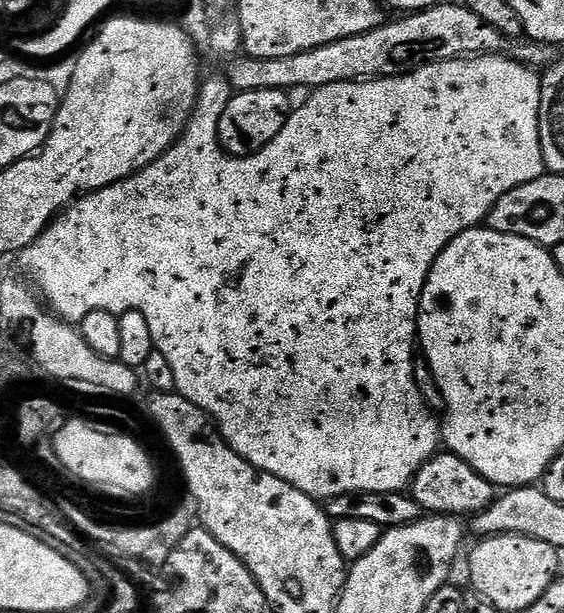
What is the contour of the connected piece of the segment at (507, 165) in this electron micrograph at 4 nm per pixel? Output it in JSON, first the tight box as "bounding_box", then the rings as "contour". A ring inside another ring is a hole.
{"bounding_box":[18,53,545,499],"contour":[[[482,53],[478,57],[455,57],[449,61],[435,61],[397,77],[375,77],[372,81],[330,83],[321,89],[311,90],[310,95],[305,96],[308,98],[301,105],[299,102],[295,106],[294,127],[283,129],[281,133],[274,135],[270,146],[272,161],[260,161],[262,159],[260,153],[252,153],[248,157],[229,157],[220,148],[220,140],[216,132],[218,102],[228,101],[234,92],[227,76],[220,75],[220,78],[212,85],[213,94],[202,91],[197,95],[190,123],[185,125],[183,133],[176,138],[176,142],[157,161],[150,163],[144,169],[139,169],[131,177],[122,179],[118,183],[95,189],[92,193],[75,198],[67,209],[52,218],[52,222],[49,223],[48,228],[42,231],[42,235],[38,235],[38,239],[34,239],[25,249],[20,250],[18,260],[20,260],[21,267],[25,269],[23,272],[27,274],[31,284],[35,286],[41,298],[46,302],[47,308],[55,313],[61,321],[79,323],[83,317],[90,315],[90,311],[110,311],[117,315],[126,312],[127,309],[142,311],[142,316],[146,318],[146,324],[150,326],[155,352],[166,355],[166,359],[174,371],[175,392],[181,393],[190,403],[194,403],[203,413],[208,414],[225,443],[238,455],[242,455],[242,459],[249,461],[255,469],[274,475],[278,479],[298,487],[298,491],[302,491],[307,497],[317,499],[327,499],[334,495],[346,495],[347,493],[405,492],[411,486],[417,471],[431,457],[436,456],[442,445],[441,426],[438,424],[437,418],[436,421],[432,418],[435,417],[433,410],[429,409],[427,403],[424,402],[422,391],[414,379],[414,367],[412,366],[414,346],[418,341],[416,317],[420,314],[420,296],[432,270],[432,264],[436,262],[438,255],[450,242],[458,235],[462,235],[462,231],[477,228],[487,218],[494,203],[498,203],[498,199],[502,199],[502,195],[506,195],[506,191],[514,191],[514,187],[522,187],[522,183],[530,183],[534,179],[545,176],[544,156],[540,146],[540,79],[541,74],[537,70],[523,65],[521,61],[513,61],[511,56]]]}

